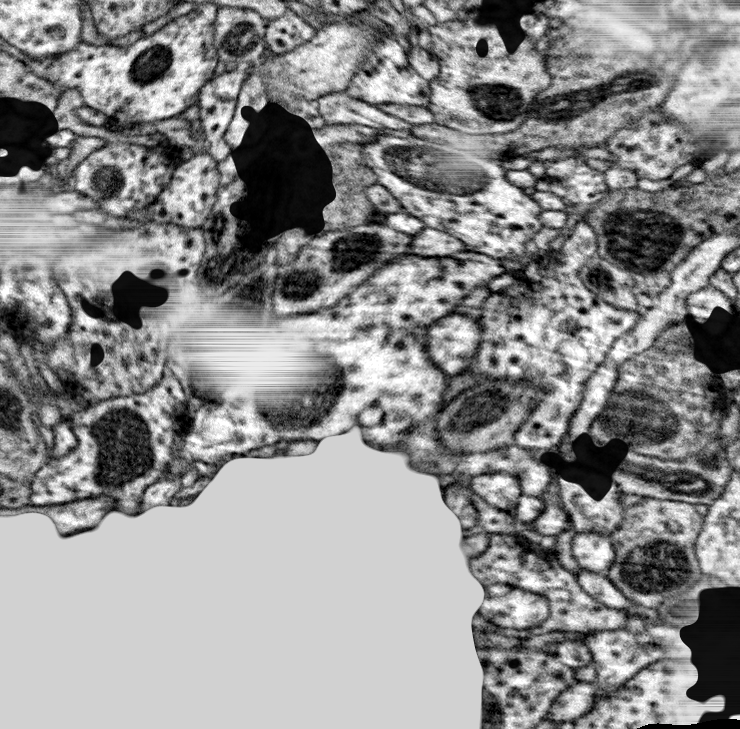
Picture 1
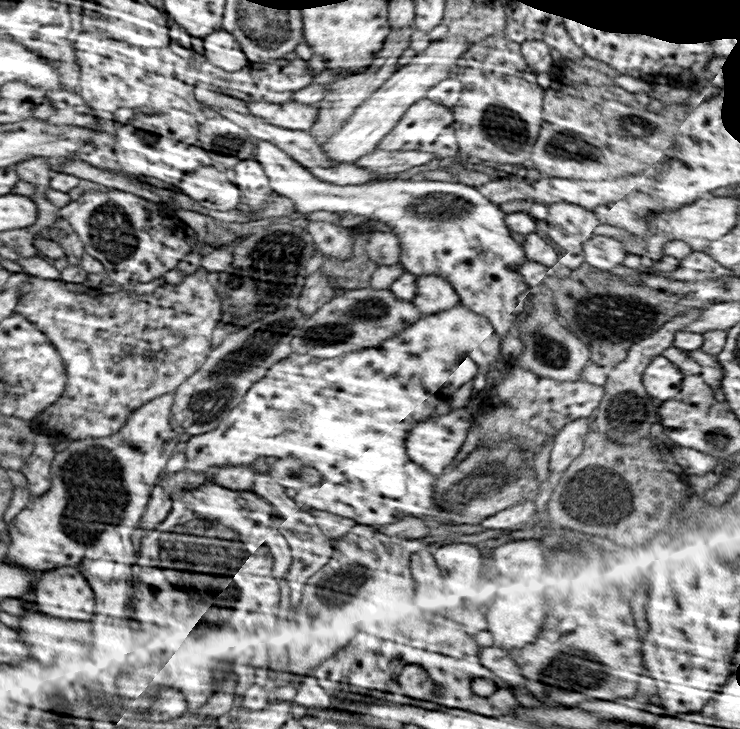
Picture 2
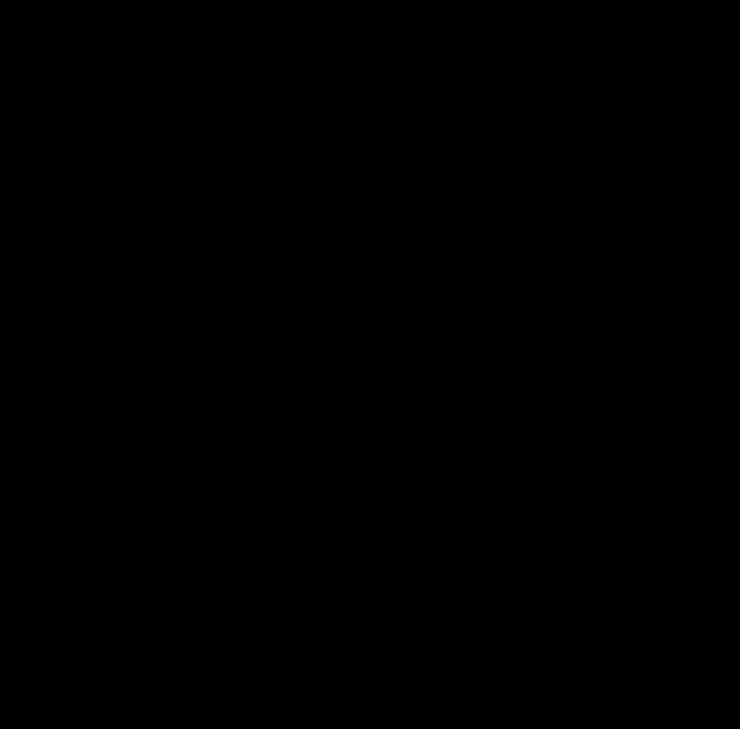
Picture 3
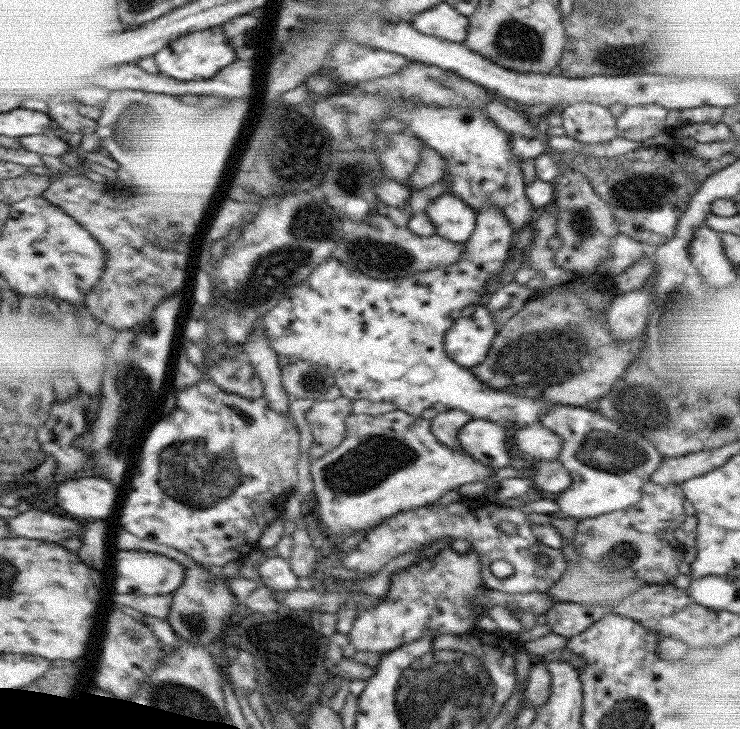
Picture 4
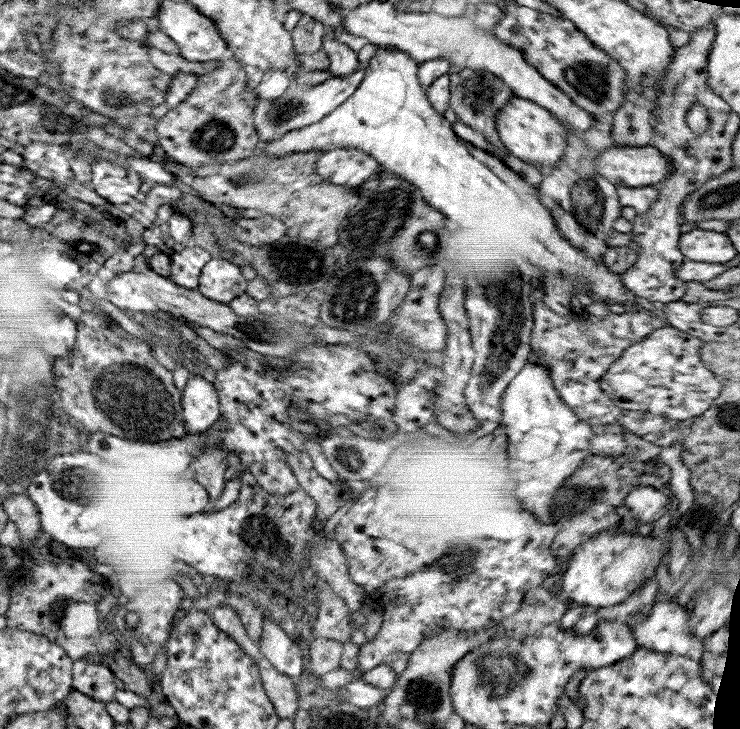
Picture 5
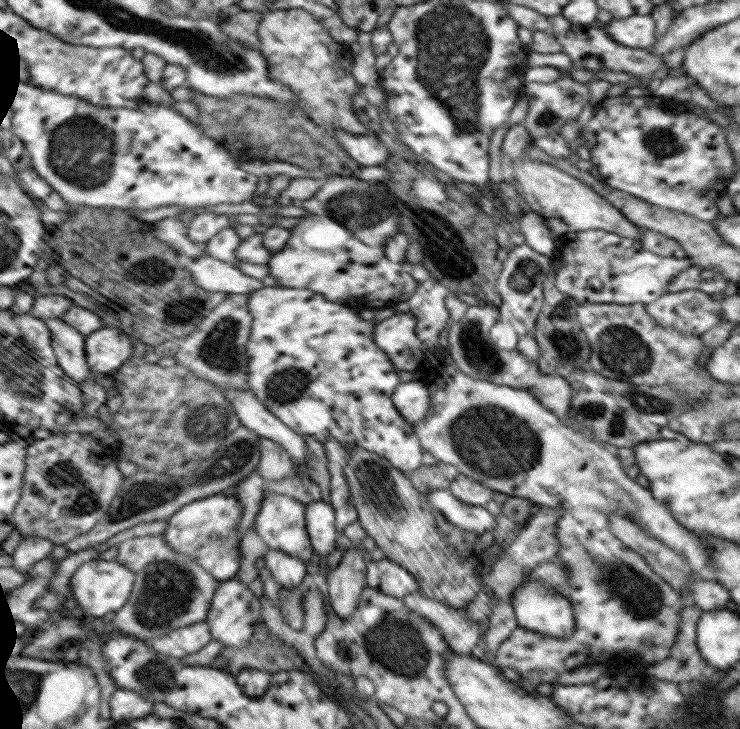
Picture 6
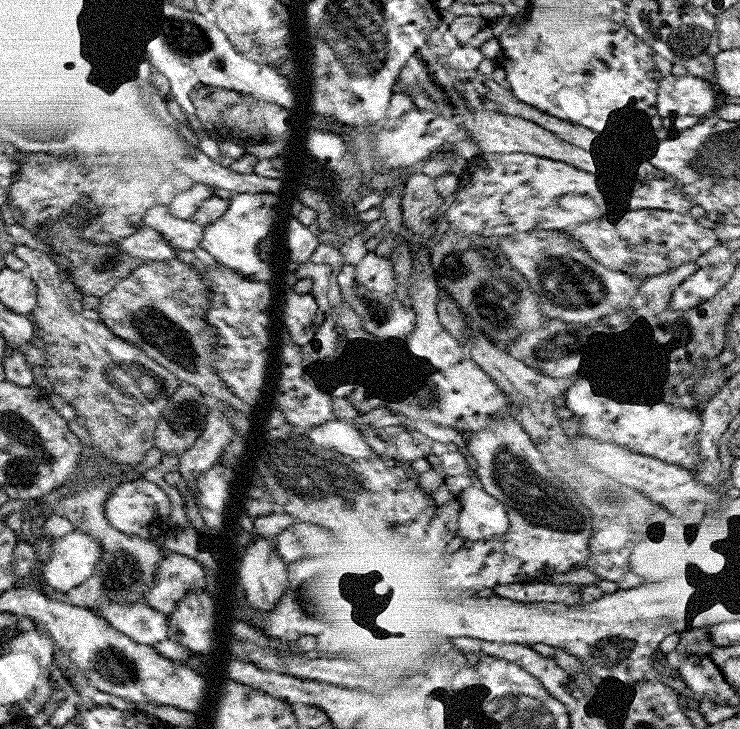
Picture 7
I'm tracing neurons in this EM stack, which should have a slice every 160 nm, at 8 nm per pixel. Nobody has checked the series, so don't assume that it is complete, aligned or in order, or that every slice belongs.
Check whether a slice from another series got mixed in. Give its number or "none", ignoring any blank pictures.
none

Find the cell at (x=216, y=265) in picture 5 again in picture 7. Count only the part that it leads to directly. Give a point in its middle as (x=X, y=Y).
(x=301, y=314)

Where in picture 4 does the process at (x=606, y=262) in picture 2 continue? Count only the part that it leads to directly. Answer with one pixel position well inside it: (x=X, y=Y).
(x=635, y=123)

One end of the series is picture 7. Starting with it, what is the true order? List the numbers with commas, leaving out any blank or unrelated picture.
7, 6, 1, 2, 4, 5

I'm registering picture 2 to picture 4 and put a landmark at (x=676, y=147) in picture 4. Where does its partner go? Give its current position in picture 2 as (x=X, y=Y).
(x=648, y=279)

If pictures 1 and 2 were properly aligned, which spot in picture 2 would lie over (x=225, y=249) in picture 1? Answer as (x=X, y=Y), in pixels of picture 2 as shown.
(x=233, y=309)

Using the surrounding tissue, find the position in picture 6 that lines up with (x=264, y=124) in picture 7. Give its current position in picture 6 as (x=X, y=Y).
(x=304, y=142)

